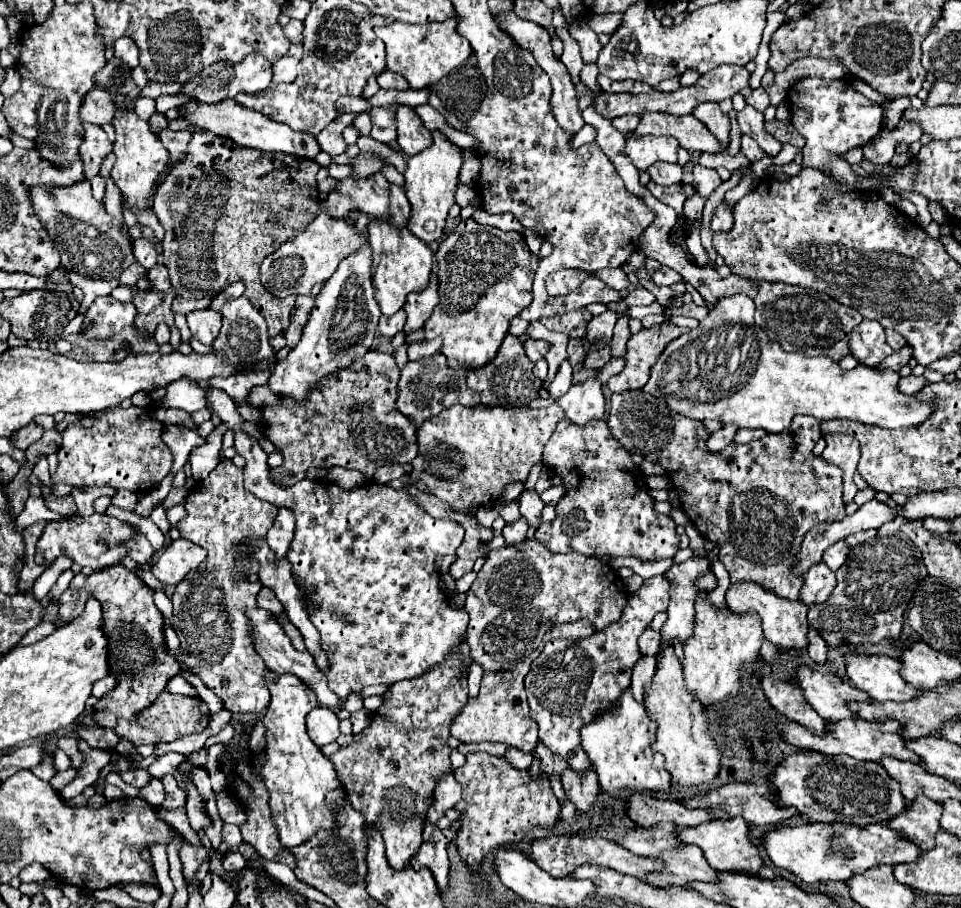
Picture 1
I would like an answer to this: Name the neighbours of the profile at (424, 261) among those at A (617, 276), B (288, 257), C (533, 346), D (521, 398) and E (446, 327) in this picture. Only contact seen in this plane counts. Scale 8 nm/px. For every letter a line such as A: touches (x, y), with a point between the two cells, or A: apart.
A: apart
B: touches (368, 230)
C: apart
D: apart
E: touches (433, 263)

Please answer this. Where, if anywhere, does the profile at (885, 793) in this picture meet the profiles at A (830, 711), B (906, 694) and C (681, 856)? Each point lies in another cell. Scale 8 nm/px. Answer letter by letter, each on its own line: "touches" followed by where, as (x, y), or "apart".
A: apart
B: apart
C: apart

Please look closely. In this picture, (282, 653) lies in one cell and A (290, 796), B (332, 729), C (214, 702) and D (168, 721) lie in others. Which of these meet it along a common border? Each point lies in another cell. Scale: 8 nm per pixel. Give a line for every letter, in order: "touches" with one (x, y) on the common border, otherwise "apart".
A: touches (300, 680)
B: touches (327, 707)
C: apart
D: apart

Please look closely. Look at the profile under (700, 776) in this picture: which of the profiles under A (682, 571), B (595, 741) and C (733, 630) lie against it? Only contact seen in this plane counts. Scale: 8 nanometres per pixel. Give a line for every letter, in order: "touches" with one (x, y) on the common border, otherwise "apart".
A: touches (666, 649)
B: touches (654, 741)
C: touches (687, 688)

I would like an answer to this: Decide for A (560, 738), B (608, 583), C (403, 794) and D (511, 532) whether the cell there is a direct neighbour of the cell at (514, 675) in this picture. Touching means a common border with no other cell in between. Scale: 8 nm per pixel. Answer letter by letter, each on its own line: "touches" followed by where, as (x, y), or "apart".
A: touches (526, 697)
B: touches (553, 628)
C: touches (456, 717)
D: apart

